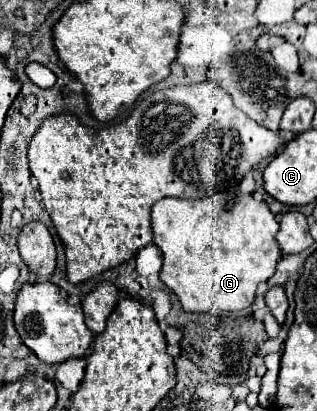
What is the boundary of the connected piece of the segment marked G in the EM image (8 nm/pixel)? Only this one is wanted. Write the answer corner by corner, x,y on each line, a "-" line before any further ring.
237,185
227,191
217,191
205,199
177,199
163,197
151,211
153,243
163,253
161,281
179,297
185,311
239,311
253,303
259,283
267,281
281,259
281,247
275,239
279,221
271,213
269,205
255,199
251,193
243,193

